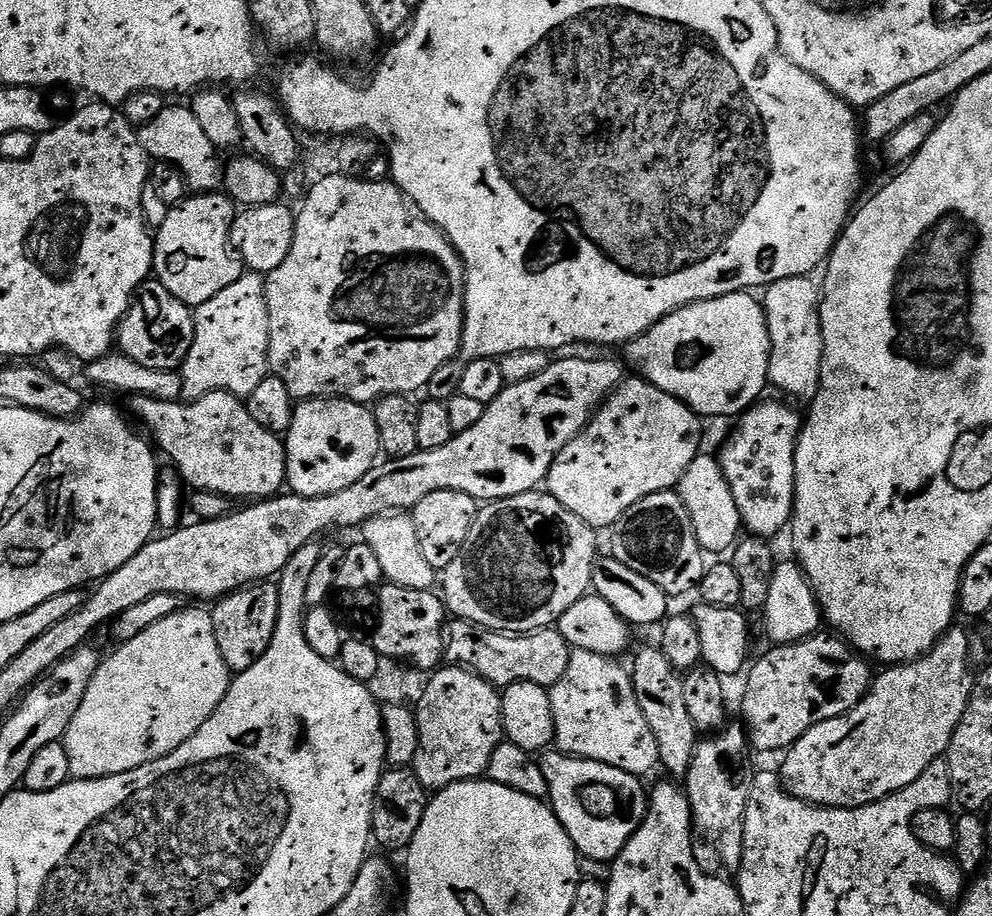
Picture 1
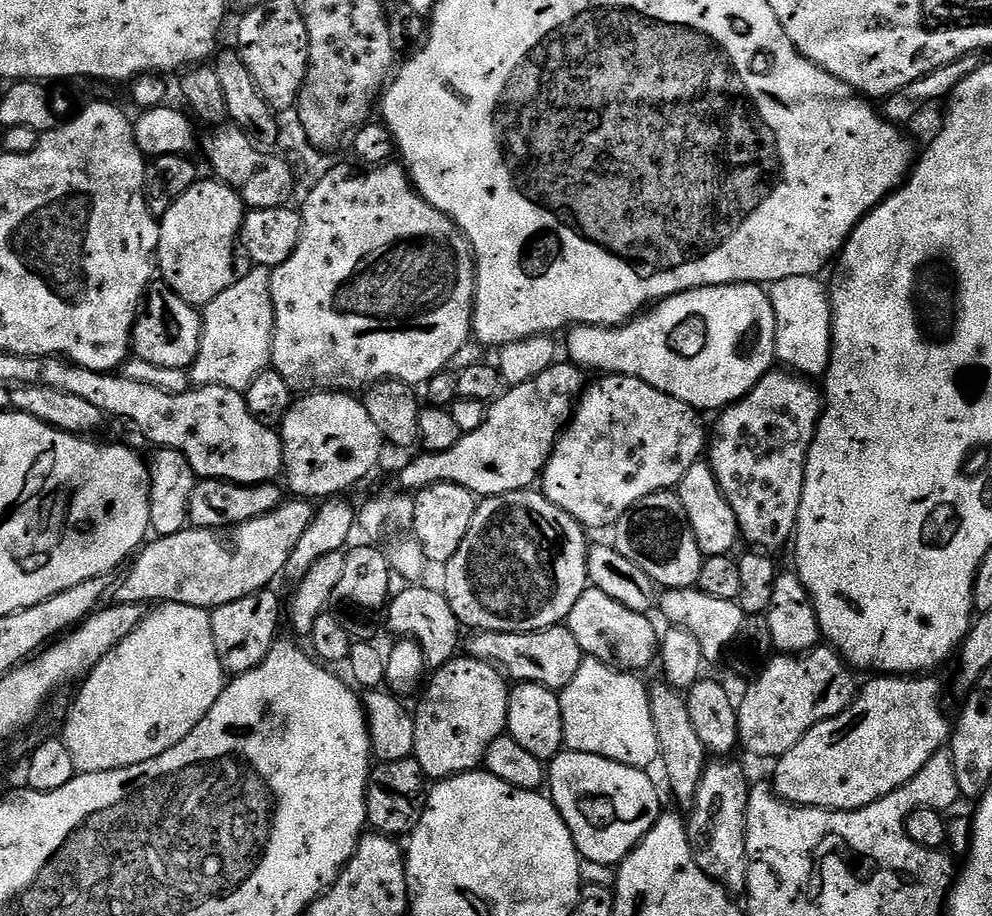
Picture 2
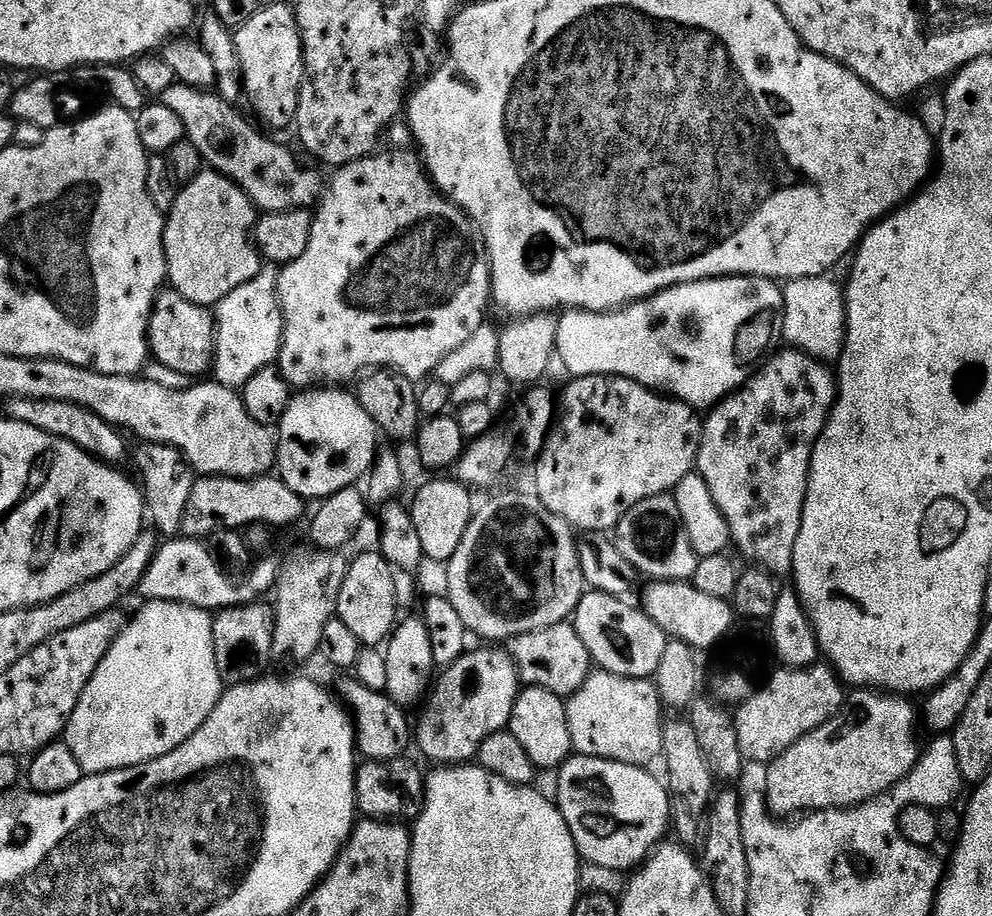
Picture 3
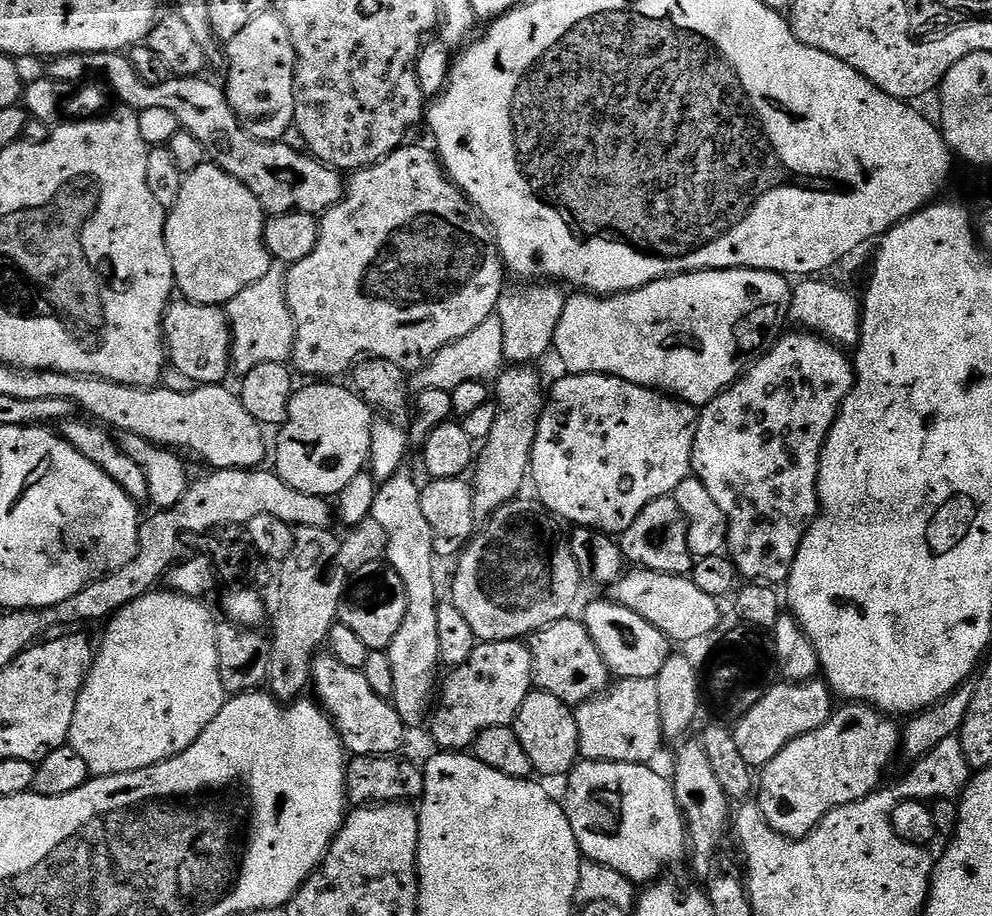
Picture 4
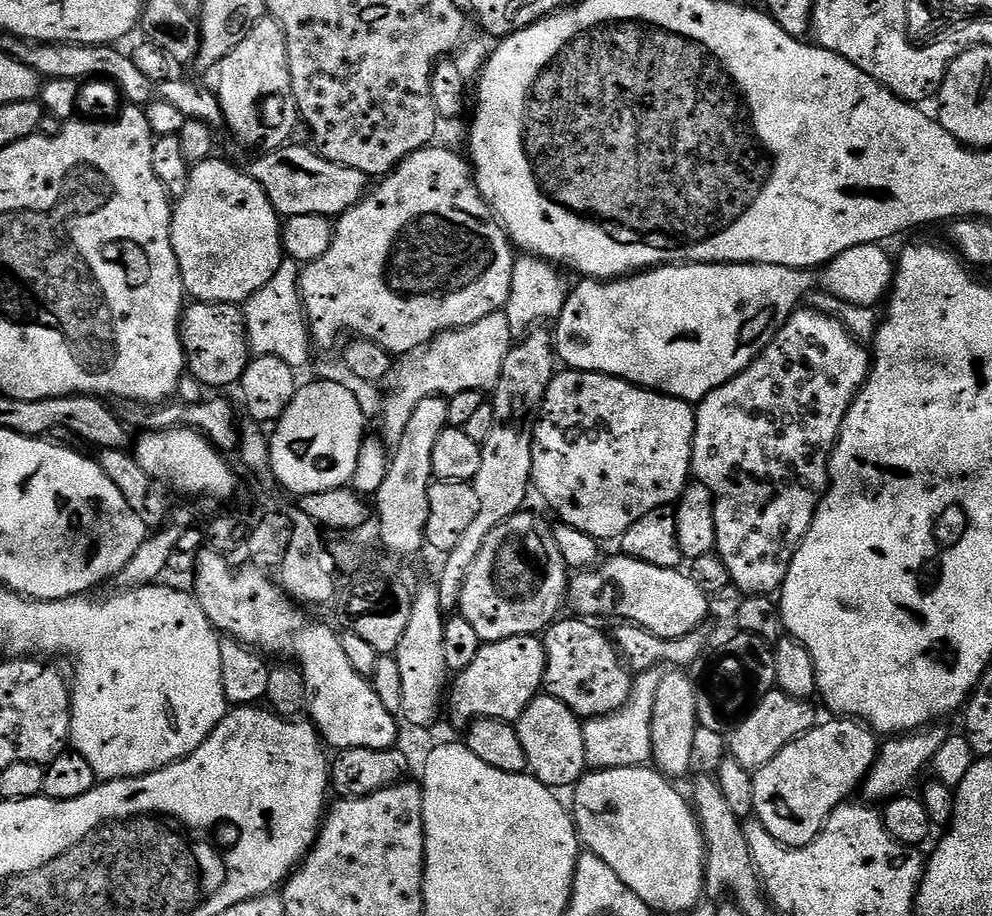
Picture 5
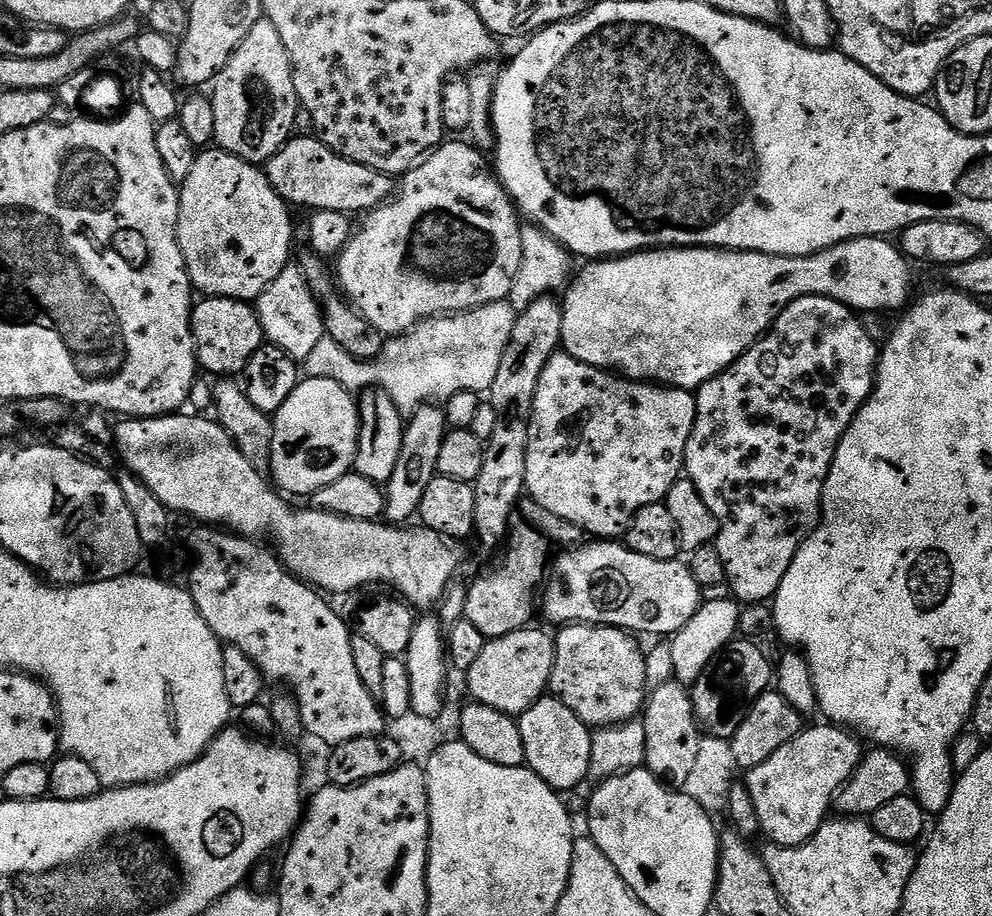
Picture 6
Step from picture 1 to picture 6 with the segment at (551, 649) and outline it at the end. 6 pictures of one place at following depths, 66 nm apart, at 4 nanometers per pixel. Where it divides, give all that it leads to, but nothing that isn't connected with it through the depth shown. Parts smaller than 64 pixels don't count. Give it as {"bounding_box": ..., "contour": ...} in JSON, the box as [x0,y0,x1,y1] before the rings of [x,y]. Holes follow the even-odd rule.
{"bounding_box":[548,624,650,730],"contour":[[[565,624],[559,629],[560,633],[555,633],[556,641],[556,657],[554,658],[554,670],[550,674],[550,682],[548,687],[551,695],[557,700],[561,700],[566,706],[570,706],[570,710],[574,710],[574,714],[578,714],[578,718],[583,724],[587,724],[589,729],[599,730],[601,728],[614,728],[617,724],[627,724],[635,721],[637,717],[643,713],[645,703],[650,695],[650,685],[646,678],[646,659],[645,649],[640,649],[640,644],[635,635],[629,634],[623,628],[609,628],[603,624]]]}

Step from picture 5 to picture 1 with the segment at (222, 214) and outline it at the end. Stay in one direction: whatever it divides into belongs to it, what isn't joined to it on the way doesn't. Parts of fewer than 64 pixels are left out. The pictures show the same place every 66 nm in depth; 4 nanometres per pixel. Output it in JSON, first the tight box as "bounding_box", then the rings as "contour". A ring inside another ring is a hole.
{"bounding_box":[152,191,242,310],"contour":[[[219,191],[192,194],[179,204],[169,207],[166,222],[162,222],[162,226],[155,229],[152,245],[152,270],[155,279],[160,280],[162,286],[166,286],[170,294],[174,294],[174,298],[178,298],[193,310],[202,306],[202,302],[210,302],[210,298],[226,290],[226,286],[234,286],[234,282],[238,282],[242,275],[241,261],[234,258],[230,251],[232,221],[237,215],[233,201]]]}

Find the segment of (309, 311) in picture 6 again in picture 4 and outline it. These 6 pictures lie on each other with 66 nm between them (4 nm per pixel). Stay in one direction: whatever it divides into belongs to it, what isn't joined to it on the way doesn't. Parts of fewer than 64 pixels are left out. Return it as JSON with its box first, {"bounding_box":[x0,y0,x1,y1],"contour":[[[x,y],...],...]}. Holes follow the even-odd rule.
{"bounding_box":[226,262,296,377],"contour":[[[274,262],[270,270],[254,286],[246,286],[226,305],[228,321],[232,327],[232,366],[241,377],[250,374],[262,362],[291,361],[296,345],[296,323],[286,298],[289,265]]]}

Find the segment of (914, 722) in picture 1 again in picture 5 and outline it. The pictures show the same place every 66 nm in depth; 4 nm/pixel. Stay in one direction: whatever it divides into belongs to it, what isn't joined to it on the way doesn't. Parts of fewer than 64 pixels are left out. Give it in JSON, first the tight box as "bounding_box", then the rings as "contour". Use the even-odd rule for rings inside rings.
{"bounding_box":[753,718,878,848],"contour":[[[832,718],[829,724],[817,723],[753,775],[755,819],[788,848],[814,842],[832,811],[863,785],[877,755],[878,736],[867,724],[855,718]]]}

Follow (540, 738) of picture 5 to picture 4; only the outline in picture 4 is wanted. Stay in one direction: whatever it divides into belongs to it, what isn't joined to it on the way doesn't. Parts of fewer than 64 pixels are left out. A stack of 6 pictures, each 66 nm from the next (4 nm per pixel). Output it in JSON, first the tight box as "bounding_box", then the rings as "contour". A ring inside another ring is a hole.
{"bounding_box":[514,690,581,778],"contour":[[[533,690],[526,702],[522,702],[522,710],[518,710],[514,727],[518,742],[522,742],[522,750],[526,750],[537,773],[564,778],[581,759],[576,713],[566,702],[554,698],[554,694]]]}

